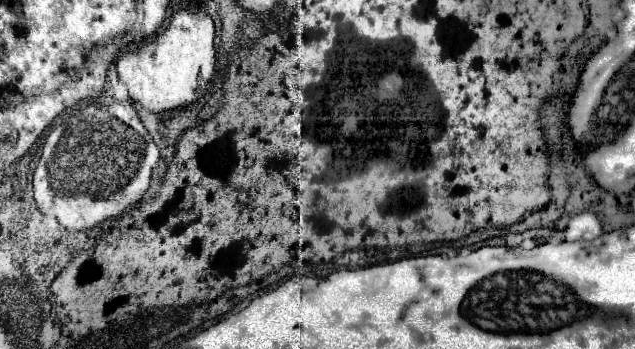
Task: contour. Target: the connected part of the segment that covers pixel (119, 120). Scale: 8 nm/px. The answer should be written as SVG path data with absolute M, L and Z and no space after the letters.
M94 97L48 133L34 171L36 205L42 213L52 213L70 231L92 229L142 199L156 161L158 147L142 125L134 103Z

